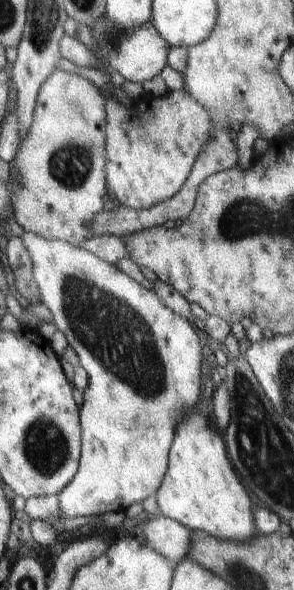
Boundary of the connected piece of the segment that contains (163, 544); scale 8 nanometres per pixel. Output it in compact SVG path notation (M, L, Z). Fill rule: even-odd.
M163 516L147 519L141 527L147 541L157 547L157 551L167 556L173 563L180 563L190 555L192 529L176 519Z

